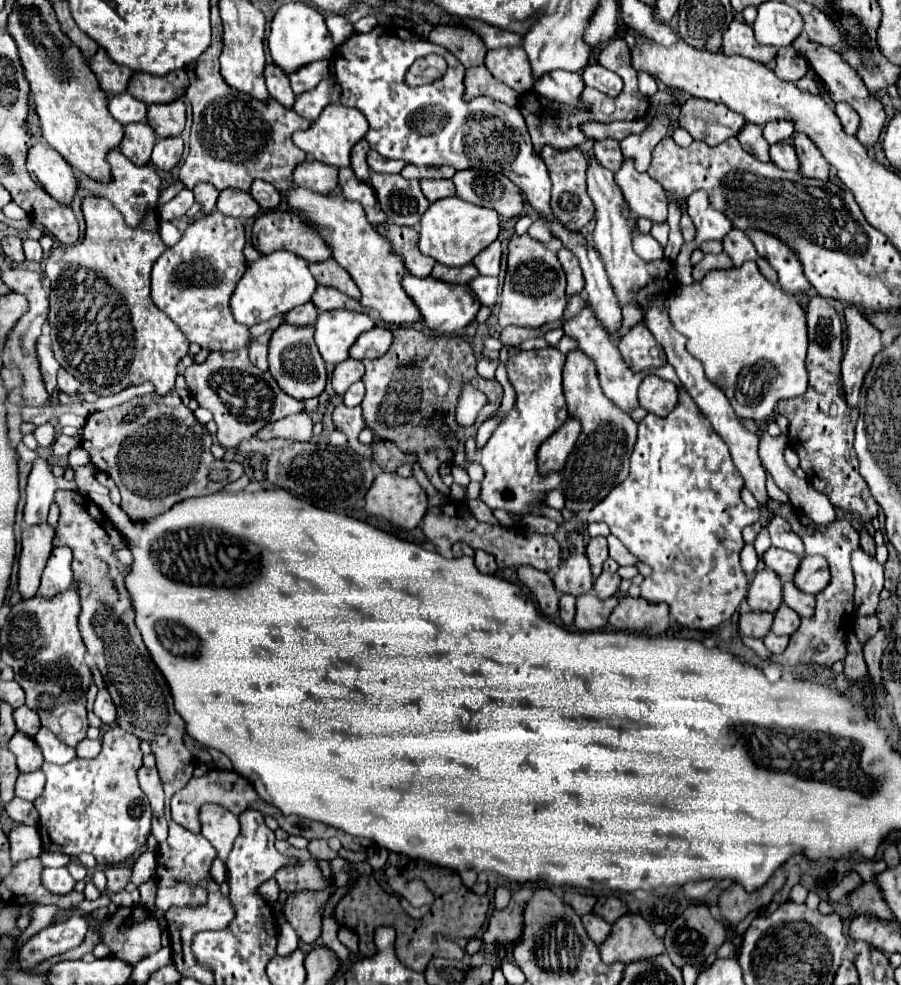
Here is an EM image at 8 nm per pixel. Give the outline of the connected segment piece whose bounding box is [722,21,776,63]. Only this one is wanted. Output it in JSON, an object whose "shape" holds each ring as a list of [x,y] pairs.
{"shape":[[[732,21],[726,33],[722,35],[722,53],[726,55],[742,55],[760,63],[772,61],[776,57],[776,47],[760,45],[754,39],[754,31],[744,21]]]}

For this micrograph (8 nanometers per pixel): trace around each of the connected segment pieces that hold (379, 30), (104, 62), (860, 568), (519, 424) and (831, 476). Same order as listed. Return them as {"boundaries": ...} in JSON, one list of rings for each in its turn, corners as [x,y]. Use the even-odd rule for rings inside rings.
{"boundaries":[[[[394,23],[392,25],[376,25],[368,33],[352,33],[350,39],[338,47],[336,59],[334,59],[334,75],[342,87],[340,103],[346,107],[358,107],[364,113],[364,117],[368,119],[368,125],[370,125],[364,139],[370,143],[370,147],[374,151],[378,151],[386,159],[402,159],[410,165],[432,165],[432,167],[450,165],[458,171],[460,169],[502,171],[508,179],[518,183],[518,187],[522,189],[522,193],[524,193],[526,201],[532,205],[532,209],[536,209],[540,213],[540,217],[550,223],[550,231],[564,243],[564,247],[568,247],[580,259],[580,267],[582,267],[584,281],[586,281],[584,293],[588,297],[590,309],[596,313],[596,319],[602,323],[608,337],[614,339],[614,343],[618,343],[618,339],[622,339],[622,337],[614,337],[614,335],[622,327],[622,309],[620,309],[618,297],[614,295],[614,289],[610,287],[604,263],[602,263],[600,255],[596,253],[596,249],[592,249],[582,235],[564,229],[550,215],[550,187],[552,187],[552,183],[550,183],[544,161],[532,149],[524,117],[520,115],[520,111],[516,107],[508,107],[508,105],[494,101],[490,97],[474,97],[472,101],[466,101],[464,99],[462,73],[464,73],[462,63],[458,63],[458,59],[454,55],[450,55],[450,51],[446,51],[444,47],[434,45],[426,39],[420,39],[410,29],[394,25]],[[430,53],[438,53],[446,59],[446,63],[448,63],[446,75],[432,85],[406,87],[406,83],[404,83],[406,67],[410,67],[418,57],[430,55]]],[[[98,49],[96,55],[90,59],[90,69],[96,73],[100,87],[108,95],[116,95],[116,93],[126,91],[130,75],[132,75],[132,71],[128,67],[114,63],[110,59],[110,55],[106,55],[106,51],[102,51],[102,49]]],[[[856,549],[852,553],[852,571],[856,579],[854,599],[858,615],[876,615],[878,595],[884,587],[884,567],[862,549]]],[[[548,347],[538,351],[518,351],[510,355],[506,363],[510,385],[516,391],[516,403],[480,451],[480,465],[484,467],[480,499],[490,509],[506,509],[510,515],[528,515],[530,505],[544,503],[544,497],[562,483],[559,472],[542,475],[538,471],[536,451],[569,416],[562,395],[564,359],[564,353]]],[[[810,297],[806,319],[810,339],[806,357],[808,391],[802,397],[782,399],[778,403],[778,413],[788,419],[788,445],[792,451],[798,451],[800,467],[816,491],[824,493],[834,507],[856,511],[864,521],[870,521],[878,513],[878,503],[870,495],[866,481],[858,475],[858,457],[854,451],[858,409],[850,407],[842,395],[842,321],[836,309],[824,297]]]]}

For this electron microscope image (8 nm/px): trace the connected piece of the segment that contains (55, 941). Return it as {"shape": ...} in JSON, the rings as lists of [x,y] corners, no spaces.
{"shape":[[[80,915],[72,917],[72,921],[48,925],[46,929],[38,931],[34,937],[30,937],[22,945],[22,949],[18,953],[20,965],[28,969],[28,967],[38,965],[42,959],[46,959],[50,955],[58,955],[58,953],[78,947],[84,941],[86,929],[88,929],[88,925]]]}

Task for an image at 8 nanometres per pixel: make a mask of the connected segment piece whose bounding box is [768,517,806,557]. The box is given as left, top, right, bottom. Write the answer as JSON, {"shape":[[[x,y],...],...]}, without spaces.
{"shape":[[[772,517],[772,521],[768,523],[768,531],[770,531],[770,537],[772,537],[772,545],[774,547],[792,551],[792,553],[796,553],[800,557],[806,555],[806,549],[804,549],[802,539],[798,539],[798,535],[794,535],[794,531],[792,531],[790,523],[786,523],[786,519]]]}

